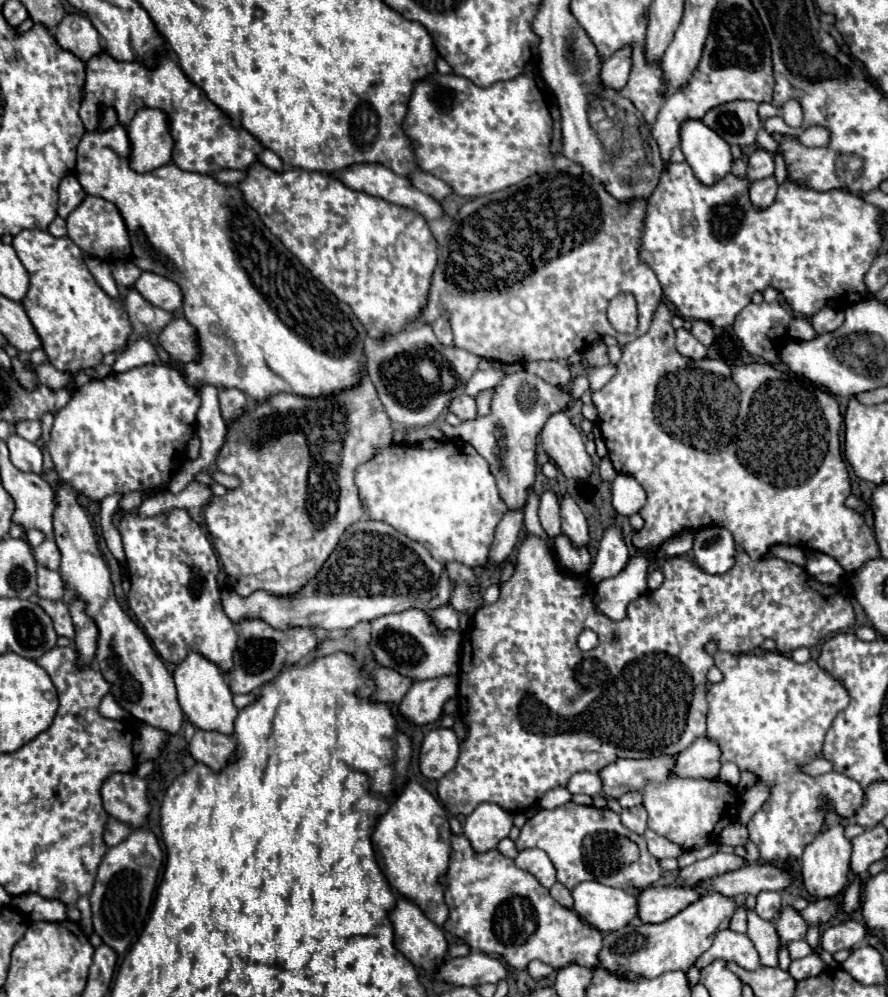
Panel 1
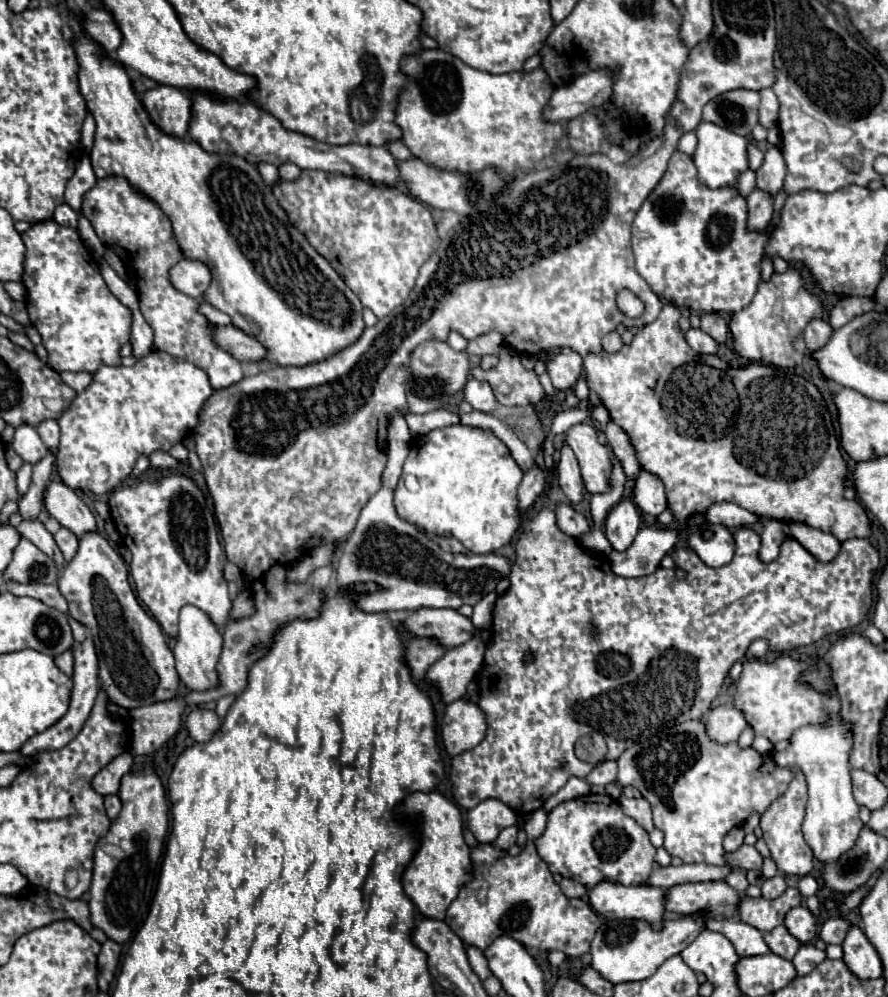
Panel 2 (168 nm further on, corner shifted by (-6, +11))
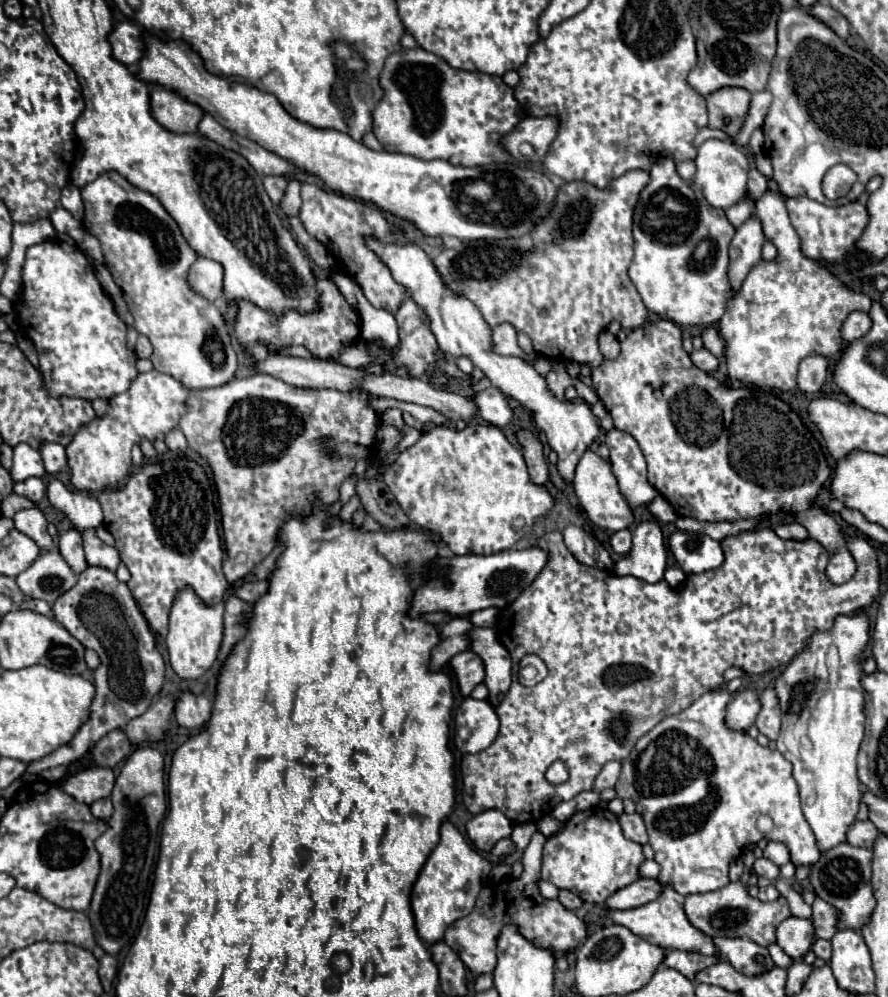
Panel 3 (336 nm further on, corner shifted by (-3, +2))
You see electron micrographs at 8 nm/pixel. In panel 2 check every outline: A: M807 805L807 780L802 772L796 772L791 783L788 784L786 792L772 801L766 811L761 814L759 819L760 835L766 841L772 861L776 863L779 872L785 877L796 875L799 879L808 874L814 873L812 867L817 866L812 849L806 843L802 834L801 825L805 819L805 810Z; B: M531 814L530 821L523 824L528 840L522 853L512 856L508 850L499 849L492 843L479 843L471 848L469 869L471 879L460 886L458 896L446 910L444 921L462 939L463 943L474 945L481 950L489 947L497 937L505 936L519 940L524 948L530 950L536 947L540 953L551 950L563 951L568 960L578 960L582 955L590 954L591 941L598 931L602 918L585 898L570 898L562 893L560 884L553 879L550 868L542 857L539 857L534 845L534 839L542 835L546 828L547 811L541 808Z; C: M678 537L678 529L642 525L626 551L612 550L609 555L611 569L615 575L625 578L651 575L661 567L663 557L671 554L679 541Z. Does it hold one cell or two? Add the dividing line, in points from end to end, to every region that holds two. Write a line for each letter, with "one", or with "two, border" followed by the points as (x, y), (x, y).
A: one
B: one
C: one

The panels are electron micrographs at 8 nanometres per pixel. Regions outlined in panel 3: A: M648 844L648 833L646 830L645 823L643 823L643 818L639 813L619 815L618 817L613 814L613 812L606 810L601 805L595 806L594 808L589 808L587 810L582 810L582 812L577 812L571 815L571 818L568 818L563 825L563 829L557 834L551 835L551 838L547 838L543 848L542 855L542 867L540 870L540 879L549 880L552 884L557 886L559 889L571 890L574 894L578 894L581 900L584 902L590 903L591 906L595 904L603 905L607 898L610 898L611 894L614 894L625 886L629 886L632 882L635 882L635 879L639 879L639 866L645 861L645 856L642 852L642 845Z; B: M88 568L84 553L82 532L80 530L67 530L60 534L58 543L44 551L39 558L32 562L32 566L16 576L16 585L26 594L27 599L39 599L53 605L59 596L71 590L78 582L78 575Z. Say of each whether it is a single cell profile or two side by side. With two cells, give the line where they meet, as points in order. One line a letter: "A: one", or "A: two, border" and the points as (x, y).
A: two, border (618, 817), (618, 824), (622, 833), (641, 845)
B: two, border (56, 544), (66, 563), (78, 574)

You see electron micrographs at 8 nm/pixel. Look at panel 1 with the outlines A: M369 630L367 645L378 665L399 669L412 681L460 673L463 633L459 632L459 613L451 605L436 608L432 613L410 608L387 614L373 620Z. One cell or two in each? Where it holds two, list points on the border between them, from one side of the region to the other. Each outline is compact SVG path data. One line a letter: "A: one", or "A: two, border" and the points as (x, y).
A: two, border (431, 613), (430, 617), (440, 629), (449, 628), (458, 631)

